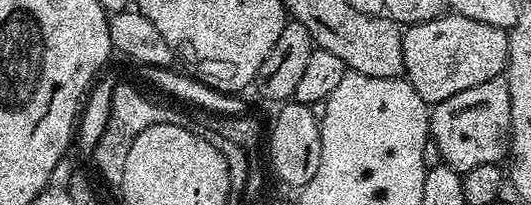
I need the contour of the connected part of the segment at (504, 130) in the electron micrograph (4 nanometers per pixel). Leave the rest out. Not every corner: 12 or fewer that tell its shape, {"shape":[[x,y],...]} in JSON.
{"shape":[[504,75],[432,105],[429,135],[462,174],[509,151]]}

